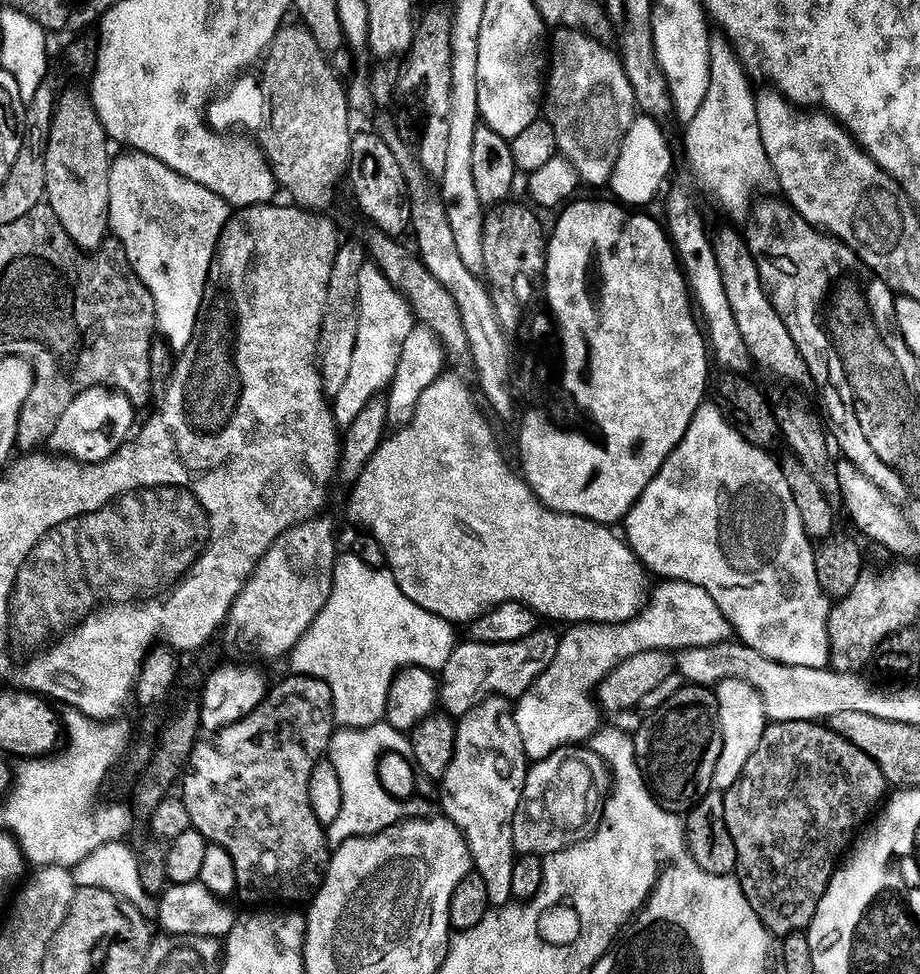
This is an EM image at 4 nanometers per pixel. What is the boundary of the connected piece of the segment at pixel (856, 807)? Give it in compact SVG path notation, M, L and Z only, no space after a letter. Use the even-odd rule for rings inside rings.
M813 722L810 746L812 756L800 758L800 765L796 767L798 772L808 775L806 782L802 782L802 788L800 780L805 774L794 774L796 770L792 770L789 776L790 788L784 784L784 788L743 788L735 791L734 798L738 804L736 808L726 809L722 820L723 827L728 828L734 837L735 871L742 890L751 896L752 902L759 909L758 918L776 938L788 936L791 932L803 933L811 926L814 914L830 886L832 875L853 847L856 832L872 815L877 815L890 792L889 782L879 762L870 758L870 754L866 754L858 745L851 744L845 736L833 732L831 727L824 725L823 728L822 723Z

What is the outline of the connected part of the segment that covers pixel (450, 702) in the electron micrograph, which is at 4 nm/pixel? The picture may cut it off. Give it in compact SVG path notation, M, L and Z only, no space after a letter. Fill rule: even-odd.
M544 628L519 642L510 644L491 644L473 640L459 643L452 651L450 660L440 674L442 685L438 704L441 711L453 718L464 716L473 707L476 700L474 698L476 696L478 698L482 694L481 688L488 672L492 668L496 668L496 670L498 668L510 668L510 666L506 666L506 660L514 660L514 676L520 676L520 682L524 684L522 688L531 688L537 677L548 668L548 665L557 656L561 639L558 632L556 634L554 631ZM512 652L514 652L514 656L512 656Z

